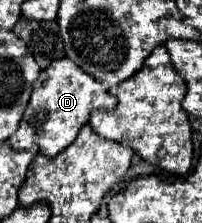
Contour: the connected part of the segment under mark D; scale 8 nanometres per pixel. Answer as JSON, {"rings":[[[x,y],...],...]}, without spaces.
{"rings":[[[68,57],[52,61],[36,79],[30,103],[26,107],[26,111],[34,111],[32,125],[38,135],[36,143],[40,151],[48,157],[54,157],[64,151],[76,139],[78,131],[88,123],[90,107],[94,109],[94,105],[96,109],[110,111],[116,107],[116,97],[102,89],[102,85],[98,85],[98,81],[94,81],[94,77],[90,77],[86,71],[78,69],[78,65],[74,65],[74,61],[70,61]]]}

